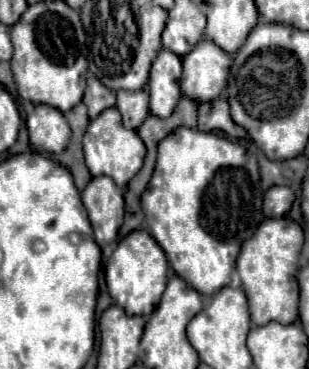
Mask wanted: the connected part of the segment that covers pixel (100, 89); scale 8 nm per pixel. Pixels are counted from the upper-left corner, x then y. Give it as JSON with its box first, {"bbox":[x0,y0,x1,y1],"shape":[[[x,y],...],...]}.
{"bbox":[83,75,115,119],"shape":[[[89,75],[87,91],[83,95],[83,103],[87,105],[89,117],[95,119],[101,111],[105,111],[109,107],[115,107],[115,91],[103,87],[103,83],[99,83],[99,79]]]}

